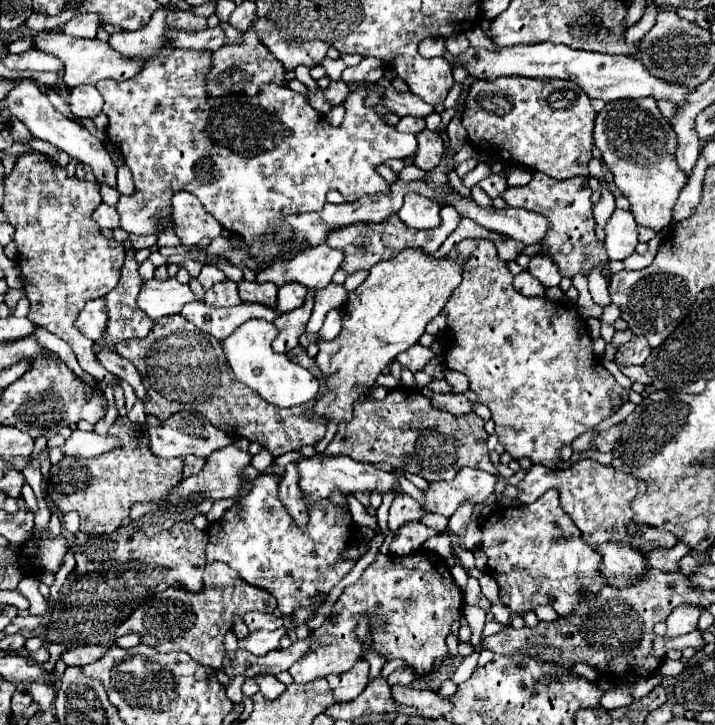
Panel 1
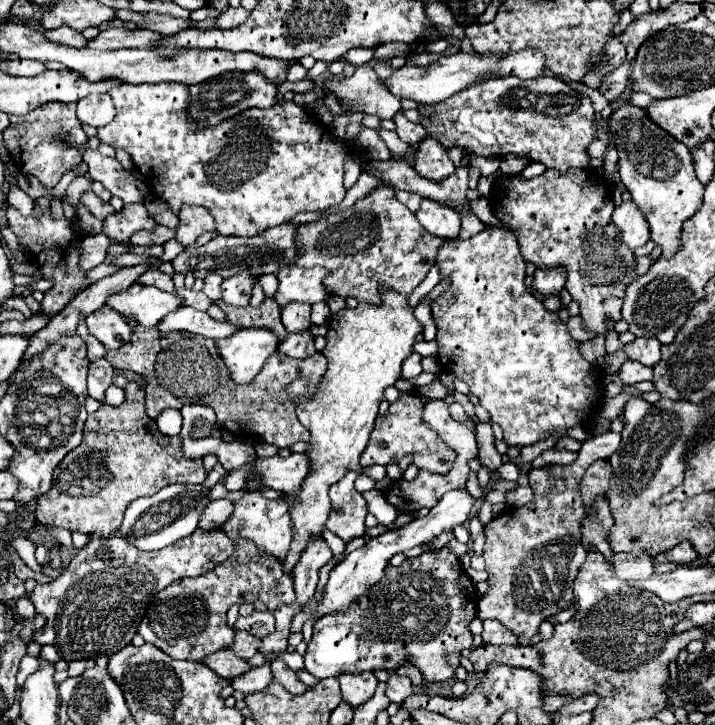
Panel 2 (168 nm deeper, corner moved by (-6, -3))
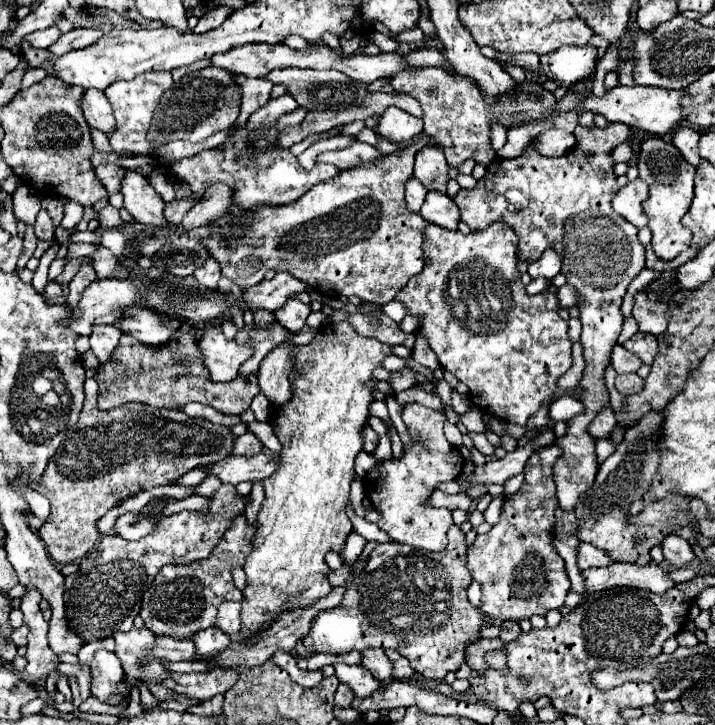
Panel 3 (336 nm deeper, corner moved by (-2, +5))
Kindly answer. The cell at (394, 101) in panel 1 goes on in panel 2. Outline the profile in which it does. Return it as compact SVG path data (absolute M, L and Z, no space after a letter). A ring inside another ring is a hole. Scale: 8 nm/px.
M368 64L356 68L352 78L332 78L326 82L326 86L338 94L342 104L348 108L356 106L356 110L364 114L394 118L394 114L402 108L402 98L392 94Z

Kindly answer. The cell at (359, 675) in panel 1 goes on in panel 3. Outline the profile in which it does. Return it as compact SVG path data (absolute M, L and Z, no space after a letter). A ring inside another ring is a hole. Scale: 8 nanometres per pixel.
M336 664L336 676L340 682L348 684L358 698L370 696L380 688L380 680L376 680L364 666L348 666Z

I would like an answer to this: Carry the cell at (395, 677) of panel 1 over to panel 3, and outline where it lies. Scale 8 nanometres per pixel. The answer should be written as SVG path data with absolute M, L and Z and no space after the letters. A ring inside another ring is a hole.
M386 650L386 656L388 656L390 662L392 662L392 678L396 678L396 680L406 680L406 678L410 678L410 676L414 674L414 670L410 668L410 662L408 662L404 656L400 656L398 652Z

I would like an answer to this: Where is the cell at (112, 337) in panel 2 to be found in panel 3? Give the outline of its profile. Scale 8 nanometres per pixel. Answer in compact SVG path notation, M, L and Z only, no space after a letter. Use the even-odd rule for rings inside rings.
M112 324L94 328L94 332L90 334L90 346L92 346L92 352L96 354L100 364L108 362L108 356L112 356L112 350L116 350L120 336L122 336L120 330L114 328Z

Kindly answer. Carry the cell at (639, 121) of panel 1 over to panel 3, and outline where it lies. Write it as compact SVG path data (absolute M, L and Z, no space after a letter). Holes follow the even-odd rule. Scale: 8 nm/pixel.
M654 138L644 140L638 156L640 178L650 184L650 198L644 202L644 212L648 216L648 228L652 230L652 248L660 260L674 260L682 250L690 246L690 232L680 224L682 210L690 208L694 198L694 172L682 154L666 140Z

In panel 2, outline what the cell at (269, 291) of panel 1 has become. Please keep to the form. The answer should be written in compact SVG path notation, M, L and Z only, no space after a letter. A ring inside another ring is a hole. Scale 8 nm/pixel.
M264 298L260 306L246 306L246 308L232 308L226 306L222 300L216 302L220 308L224 308L226 318L236 324L238 328L270 328L280 340L288 334L282 320L280 320L280 306L274 302L274 298Z

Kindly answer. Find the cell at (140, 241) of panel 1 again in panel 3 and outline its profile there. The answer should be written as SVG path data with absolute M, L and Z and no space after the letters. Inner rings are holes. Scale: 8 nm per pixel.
M190 196L190 200L172 200L166 204L164 208L164 214L166 218L172 222L172 224L178 224L182 222L182 218L186 216L186 212L200 200L200 196Z

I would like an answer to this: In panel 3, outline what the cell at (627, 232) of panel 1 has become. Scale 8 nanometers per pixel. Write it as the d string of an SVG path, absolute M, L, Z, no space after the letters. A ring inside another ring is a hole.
M636 178L628 186L620 188L618 194L612 200L612 208L624 216L628 222L632 222L636 228L644 228L648 224L648 218L642 210L642 202L648 198L648 184L644 180Z

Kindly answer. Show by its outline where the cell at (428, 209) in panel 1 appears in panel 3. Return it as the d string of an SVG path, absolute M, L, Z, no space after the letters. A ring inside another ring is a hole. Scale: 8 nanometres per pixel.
M440 192L426 194L420 216L430 224L436 224L436 226L448 228L448 230L456 230L458 222L460 222L458 206L454 204L452 198L448 198L446 194L440 194Z

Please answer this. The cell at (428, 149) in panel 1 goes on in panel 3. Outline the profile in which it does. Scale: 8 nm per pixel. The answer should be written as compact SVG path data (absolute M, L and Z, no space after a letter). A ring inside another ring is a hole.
M426 146L416 154L414 178L420 180L426 190L436 190L442 194L446 192L448 164L444 154L440 152L440 146Z

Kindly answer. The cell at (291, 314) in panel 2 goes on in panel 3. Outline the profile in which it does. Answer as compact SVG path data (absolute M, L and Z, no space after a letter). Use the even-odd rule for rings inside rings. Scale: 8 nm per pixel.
M292 298L288 300L288 304L284 304L284 308L280 308L280 312L276 314L276 320L288 330L288 332L300 332L306 326L306 318L310 316L310 306Z

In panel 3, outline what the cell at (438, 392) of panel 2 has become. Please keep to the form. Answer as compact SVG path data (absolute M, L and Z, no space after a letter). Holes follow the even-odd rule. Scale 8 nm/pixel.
M402 368L398 372L392 372L388 382L390 382L390 388L394 390L394 394L398 394L398 392L410 388L416 382L416 372L410 370L410 368Z

